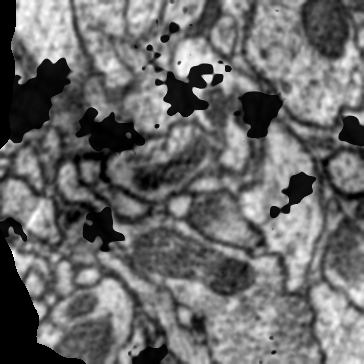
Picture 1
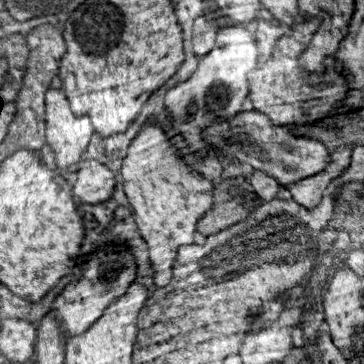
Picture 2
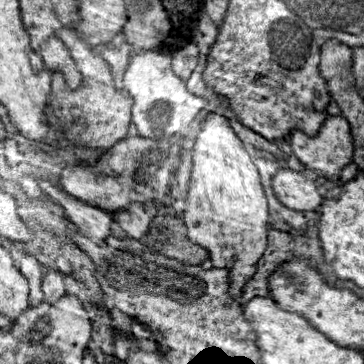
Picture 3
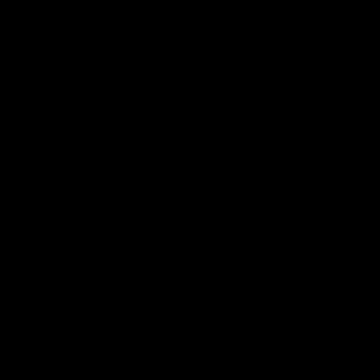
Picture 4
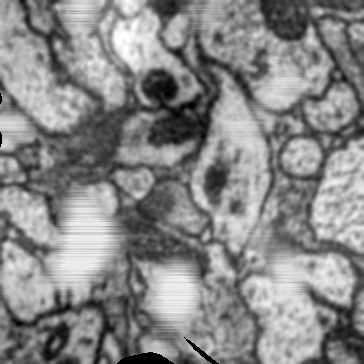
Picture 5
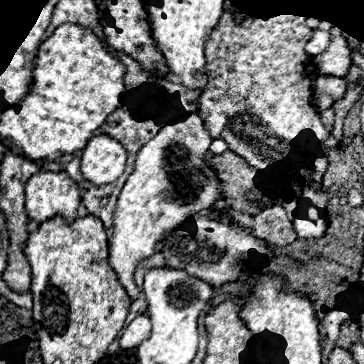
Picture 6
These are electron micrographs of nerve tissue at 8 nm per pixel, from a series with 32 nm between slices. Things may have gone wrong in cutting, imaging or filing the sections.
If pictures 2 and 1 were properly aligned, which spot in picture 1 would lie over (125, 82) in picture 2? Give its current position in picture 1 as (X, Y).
(299, 74)

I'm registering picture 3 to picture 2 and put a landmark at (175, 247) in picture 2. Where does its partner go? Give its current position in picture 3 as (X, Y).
(230, 269)

